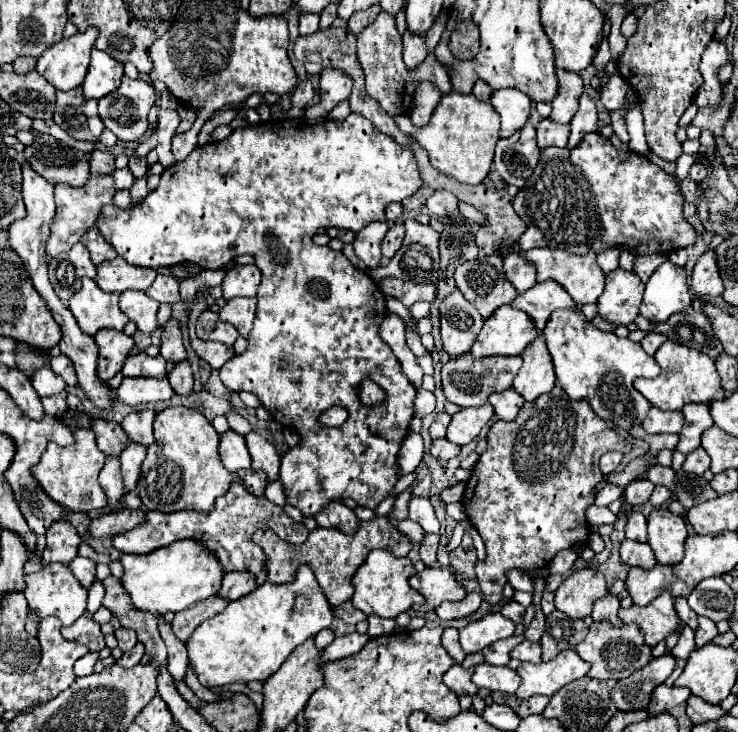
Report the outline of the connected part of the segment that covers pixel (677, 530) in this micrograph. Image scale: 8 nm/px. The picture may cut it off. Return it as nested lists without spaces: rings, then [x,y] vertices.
[[[654,509],[648,515],[648,545],[652,547],[658,563],[680,563],[684,557],[686,535],[684,519],[668,509]]]

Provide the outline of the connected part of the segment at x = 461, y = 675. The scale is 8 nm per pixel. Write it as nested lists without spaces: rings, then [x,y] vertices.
[[[454,663],[444,673],[444,683],[450,687],[456,695],[474,695],[478,691],[476,685],[472,685],[472,669],[464,669],[460,663]]]

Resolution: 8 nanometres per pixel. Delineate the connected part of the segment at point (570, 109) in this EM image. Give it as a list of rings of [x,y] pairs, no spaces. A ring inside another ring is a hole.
[[[558,69],[558,95],[552,99],[552,113],[550,119],[556,123],[570,123],[576,109],[578,99],[584,93],[584,83],[578,73],[568,73],[566,69]]]

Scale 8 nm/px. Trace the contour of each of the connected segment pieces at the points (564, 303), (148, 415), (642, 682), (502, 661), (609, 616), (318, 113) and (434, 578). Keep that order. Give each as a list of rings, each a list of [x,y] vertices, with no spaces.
[[[556,281],[536,283],[532,289],[520,293],[510,305],[516,309],[524,309],[536,323],[538,331],[544,329],[544,325],[554,309],[558,309],[558,307],[574,309],[576,307],[572,297],[568,297],[568,293],[564,293],[564,289],[560,289],[560,285],[556,285]]]
[[[144,409],[144,411],[132,411],[130,415],[124,417],[122,427],[128,433],[130,441],[138,441],[144,445],[154,443],[152,437],[152,421],[154,421],[154,411],[152,409]]]
[[[666,653],[658,659],[652,659],[646,667],[634,671],[630,677],[620,679],[612,689],[612,701],[620,711],[646,709],[650,703],[652,689],[664,683],[676,667],[676,659]]]
[[[524,633],[520,635],[513,635],[510,639],[504,639],[504,641],[496,641],[492,645],[488,645],[488,649],[484,649],[484,659],[490,663],[490,665],[508,665],[510,661],[510,651],[514,645],[518,645],[522,639],[525,639]]]
[[[606,593],[604,599],[596,601],[594,611],[592,611],[592,619],[594,619],[594,621],[606,619],[606,621],[610,621],[612,625],[620,625],[622,621],[620,621],[620,617],[618,617],[618,609],[620,609],[620,599],[618,599],[618,595]]]
[[[324,67],[320,73],[320,101],[306,109],[308,119],[322,119],[326,117],[340,101],[348,99],[352,91],[352,77],[340,73],[340,69]]]
[[[426,567],[422,573],[410,577],[410,585],[424,595],[424,611],[436,609],[442,601],[460,601],[466,589],[456,581],[454,573],[442,567]]]

